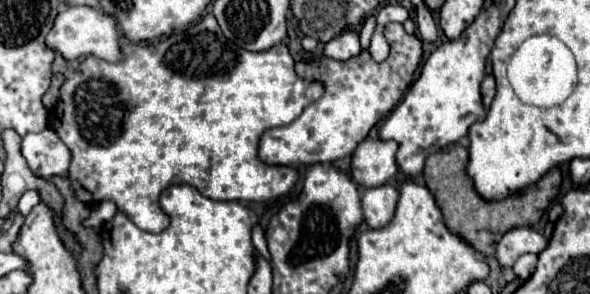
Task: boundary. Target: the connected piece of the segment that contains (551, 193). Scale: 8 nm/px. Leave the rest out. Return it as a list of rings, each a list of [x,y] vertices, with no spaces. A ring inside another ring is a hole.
[[[450,145],[446,149],[440,149],[428,157],[426,185],[434,193],[436,203],[444,213],[448,229],[462,235],[482,255],[496,253],[496,243],[502,237],[504,221],[512,221],[512,229],[520,227],[520,225],[534,225],[540,221],[540,217],[546,211],[546,207],[550,205],[550,201],[560,193],[562,175],[560,175],[560,169],[554,167],[540,181],[522,189],[524,193],[520,193],[520,195],[516,193],[516,197],[512,195],[502,201],[486,201],[474,189],[474,181],[468,177],[466,165],[468,165],[468,149],[466,147]],[[542,189],[544,189],[544,193],[542,193]]]

